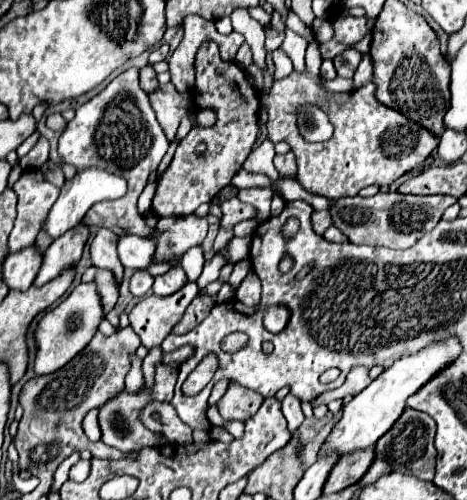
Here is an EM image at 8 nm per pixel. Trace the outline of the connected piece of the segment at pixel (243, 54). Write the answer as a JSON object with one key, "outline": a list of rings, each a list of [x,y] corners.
{"outline":[[[244,43],[239,48],[234,62],[240,67],[246,69],[252,62],[252,52],[247,43]]]}

